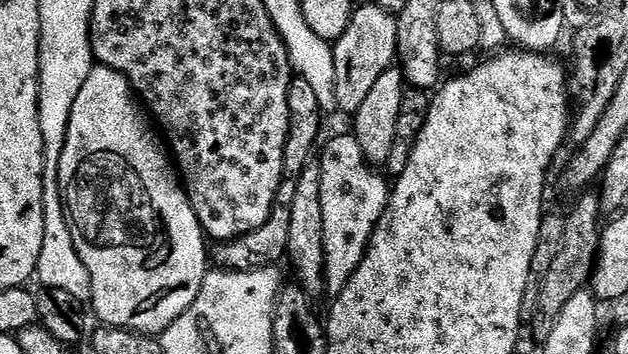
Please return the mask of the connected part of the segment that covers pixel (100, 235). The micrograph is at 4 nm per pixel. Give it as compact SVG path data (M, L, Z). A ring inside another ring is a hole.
M96 65L93 66L90 77L86 77L86 85L82 85L78 98L74 100L74 109L70 113L70 125L64 138L64 148L58 165L58 185L60 204L64 207L66 221L70 225L70 237L74 237L74 249L78 249L78 257L82 257L82 265L86 265L86 269L92 275L90 307L97 320L105 327L119 327L142 335L159 336L171 323L178 321L178 317L182 317L182 313L186 313L190 305L194 305L204 284L204 278L210 270L210 247L192 208L192 202L184 192L183 182L174 166L169 148L162 142L153 120L146 114L141 100L134 94L128 78L122 72Z

